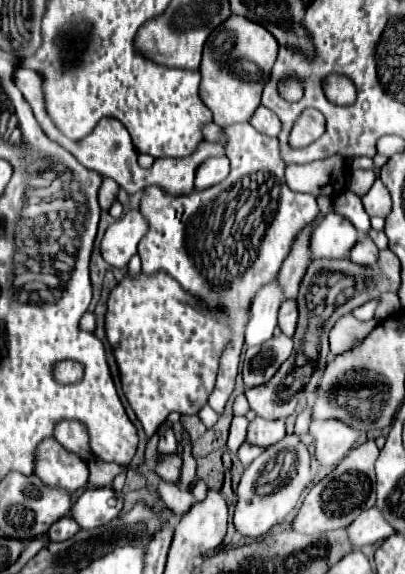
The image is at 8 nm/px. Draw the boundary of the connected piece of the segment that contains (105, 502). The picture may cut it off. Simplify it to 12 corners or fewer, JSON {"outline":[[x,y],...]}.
{"outline":[[109,486],[89,488],[69,516],[81,530],[117,518],[123,500]]}

